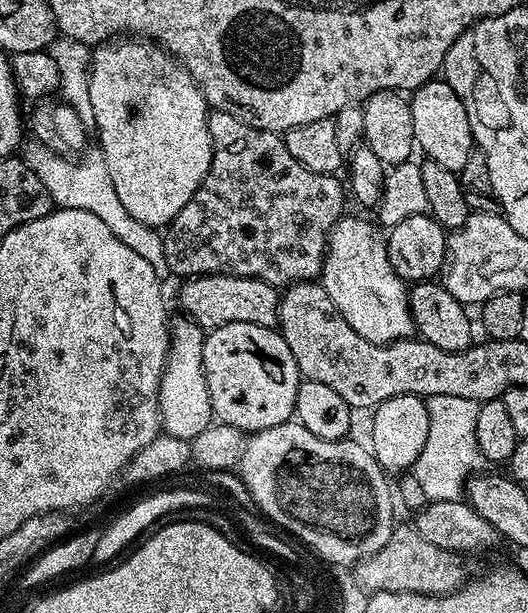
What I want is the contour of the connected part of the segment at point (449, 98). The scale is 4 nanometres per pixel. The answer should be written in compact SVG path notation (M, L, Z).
M432 79L419 86L410 94L411 110L413 111L413 135L415 144L423 157L433 163L441 163L449 171L459 173L469 160L469 151L475 145L475 136L469 127L469 115L465 115L465 103L442 79Z

